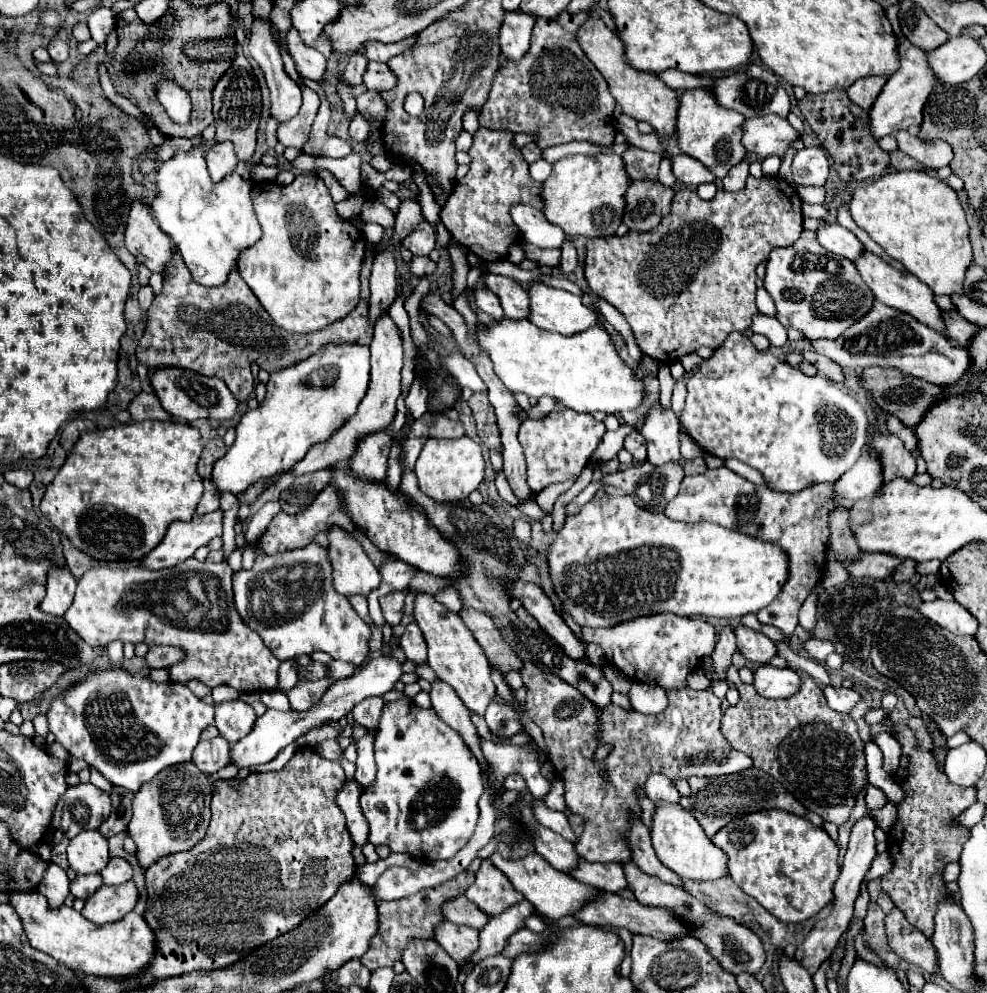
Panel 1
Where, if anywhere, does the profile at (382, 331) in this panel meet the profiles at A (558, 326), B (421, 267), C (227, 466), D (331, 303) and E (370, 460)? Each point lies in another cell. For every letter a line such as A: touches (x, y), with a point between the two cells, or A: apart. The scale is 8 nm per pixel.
A: apart
B: apart
C: touches (345, 420)
D: apart
E: touches (362, 439)

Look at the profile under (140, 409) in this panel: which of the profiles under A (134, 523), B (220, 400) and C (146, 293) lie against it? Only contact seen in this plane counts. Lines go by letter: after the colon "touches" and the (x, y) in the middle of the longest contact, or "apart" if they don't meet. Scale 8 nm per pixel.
A: touches (152, 419)
B: touches (161, 404)
C: apart

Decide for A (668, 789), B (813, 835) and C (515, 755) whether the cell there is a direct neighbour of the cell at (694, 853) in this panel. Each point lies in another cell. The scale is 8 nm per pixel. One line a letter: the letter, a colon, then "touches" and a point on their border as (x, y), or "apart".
A: touches (668, 803)
B: touches (724, 852)
C: apart

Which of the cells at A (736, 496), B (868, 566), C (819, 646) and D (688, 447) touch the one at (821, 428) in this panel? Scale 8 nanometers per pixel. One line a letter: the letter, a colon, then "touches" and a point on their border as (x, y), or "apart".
A: touches (797, 490)
B: apart
C: apart
D: touches (696, 443)

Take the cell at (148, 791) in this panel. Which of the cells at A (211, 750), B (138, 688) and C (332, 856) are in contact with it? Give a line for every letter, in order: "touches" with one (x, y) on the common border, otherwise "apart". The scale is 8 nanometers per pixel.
A: touches (199, 768)
B: touches (160, 771)
C: touches (198, 841)

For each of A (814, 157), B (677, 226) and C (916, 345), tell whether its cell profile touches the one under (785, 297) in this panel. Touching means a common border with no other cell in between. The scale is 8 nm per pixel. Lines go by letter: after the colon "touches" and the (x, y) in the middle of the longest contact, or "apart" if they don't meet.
A: apart
B: touches (784, 245)
C: touches (847, 328)

